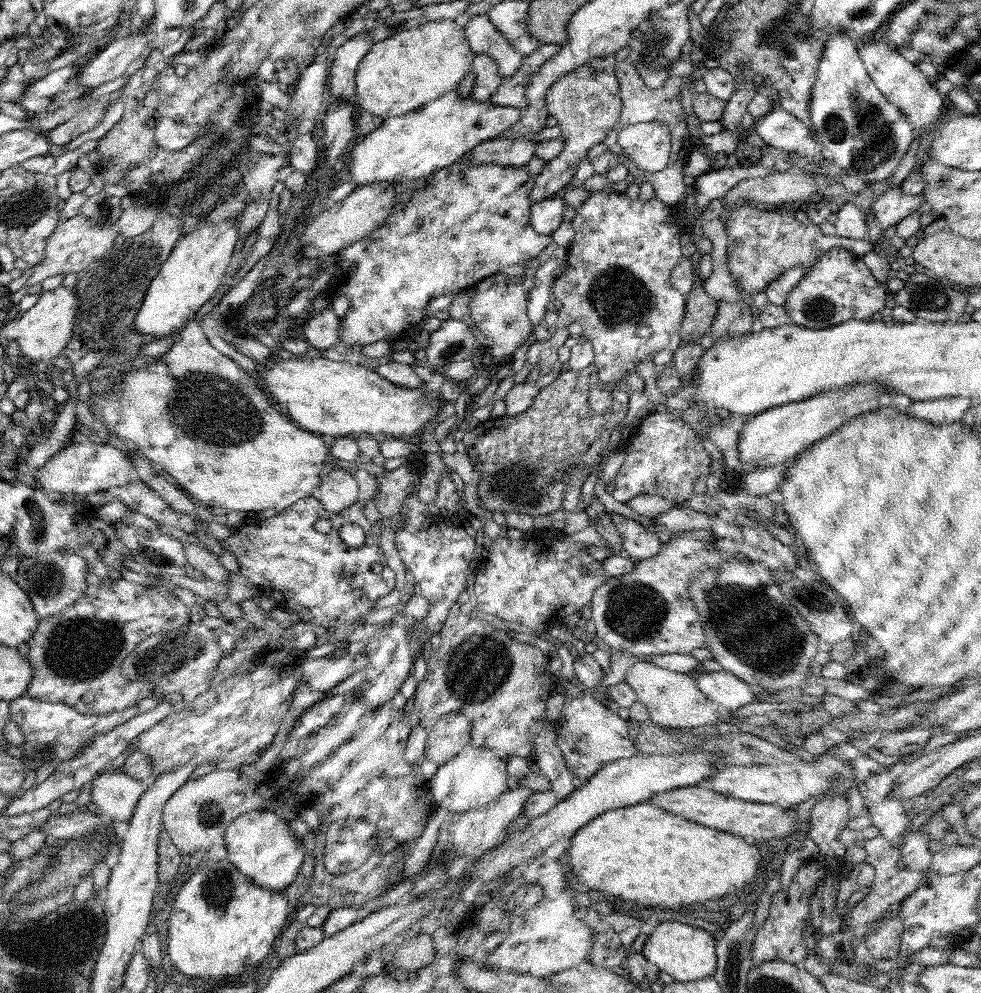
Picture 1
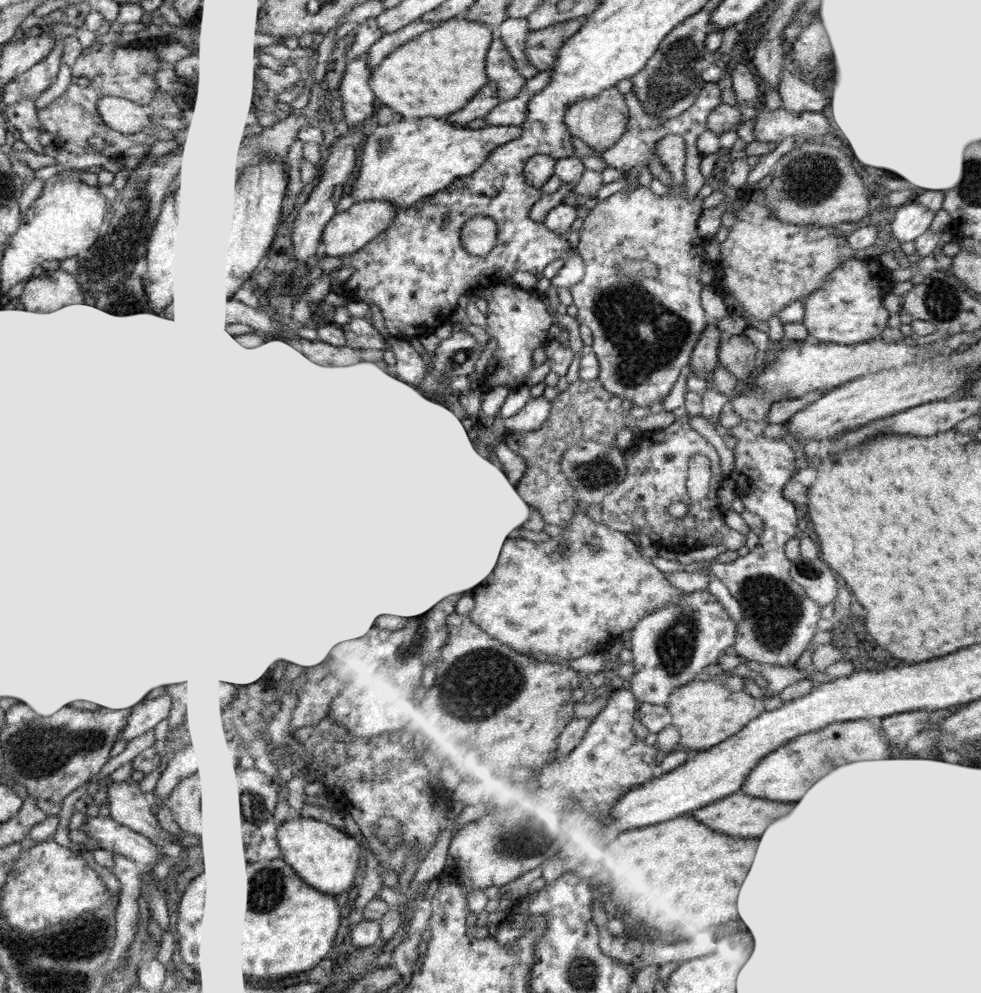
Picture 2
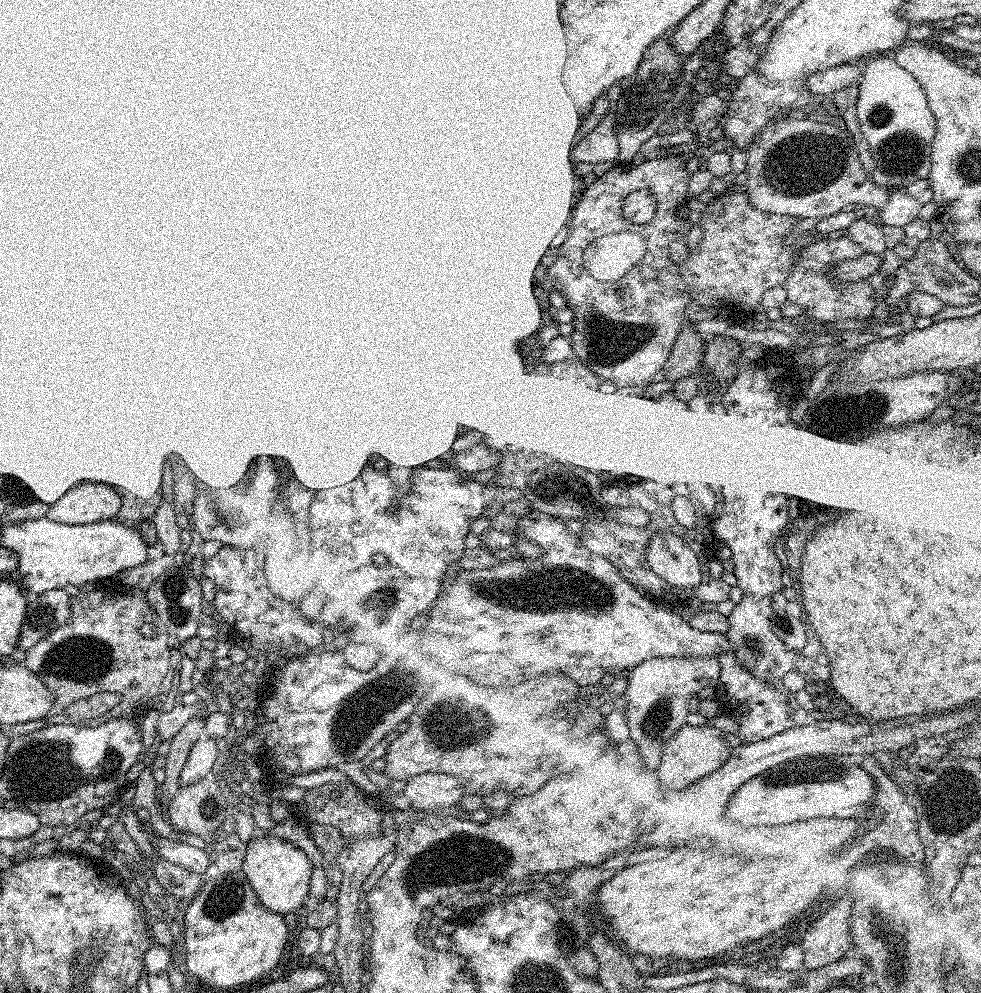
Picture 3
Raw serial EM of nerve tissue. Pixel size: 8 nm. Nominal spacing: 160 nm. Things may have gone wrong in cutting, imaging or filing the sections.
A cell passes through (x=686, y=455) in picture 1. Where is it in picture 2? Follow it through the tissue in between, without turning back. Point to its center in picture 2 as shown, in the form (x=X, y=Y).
(x=657, y=476)

